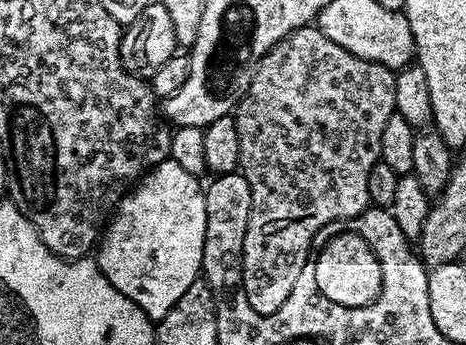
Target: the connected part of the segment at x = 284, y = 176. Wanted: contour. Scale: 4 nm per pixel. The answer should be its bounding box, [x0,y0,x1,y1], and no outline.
[233,24,395,313]

